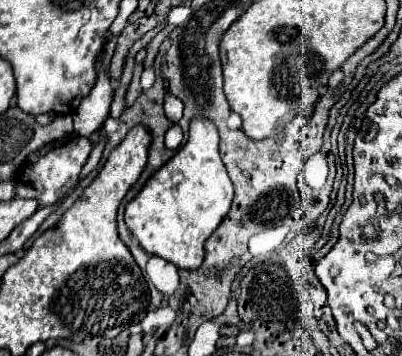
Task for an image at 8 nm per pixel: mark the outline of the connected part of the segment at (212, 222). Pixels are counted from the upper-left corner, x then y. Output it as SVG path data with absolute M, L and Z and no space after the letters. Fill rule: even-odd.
M195 117L189 123L187 143L127 203L125 223L149 255L159 255L179 269L199 269L205 255L203 245L227 215L231 199L233 185L219 157L217 127L205 117Z

